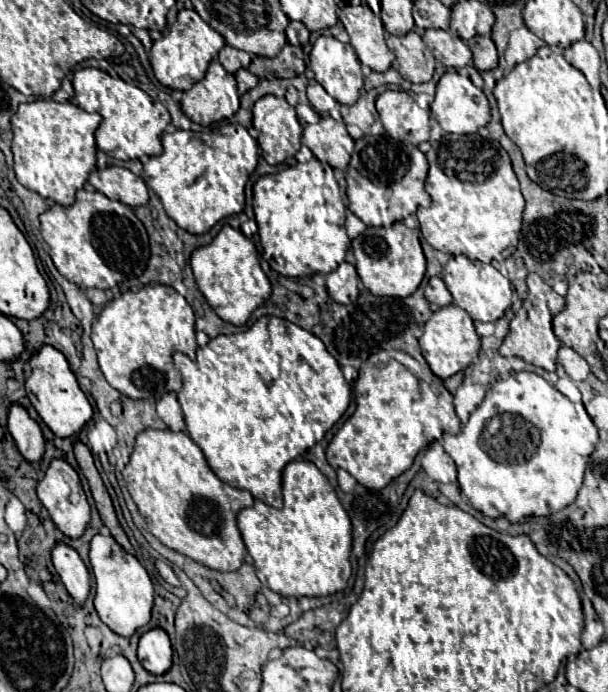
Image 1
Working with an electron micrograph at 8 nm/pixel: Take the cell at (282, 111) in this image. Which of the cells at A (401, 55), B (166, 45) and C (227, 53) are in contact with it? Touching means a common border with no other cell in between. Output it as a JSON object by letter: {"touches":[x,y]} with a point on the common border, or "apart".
{"A":"apart","B":"apart","C":"apart"}

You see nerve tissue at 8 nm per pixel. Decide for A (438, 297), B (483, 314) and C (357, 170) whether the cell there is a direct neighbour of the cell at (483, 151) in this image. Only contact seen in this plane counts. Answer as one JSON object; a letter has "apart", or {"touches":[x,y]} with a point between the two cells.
{"A":"apart","B":{"touches":[467,257]},"C":{"touches":[424,185]}}

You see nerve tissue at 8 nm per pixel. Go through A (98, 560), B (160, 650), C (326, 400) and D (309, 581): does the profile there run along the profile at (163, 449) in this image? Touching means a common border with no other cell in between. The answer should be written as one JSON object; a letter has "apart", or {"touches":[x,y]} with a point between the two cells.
{"A":"apart","B":"apart","C":{"touches":[214,472]},"D":{"touches":[238,527]}}

